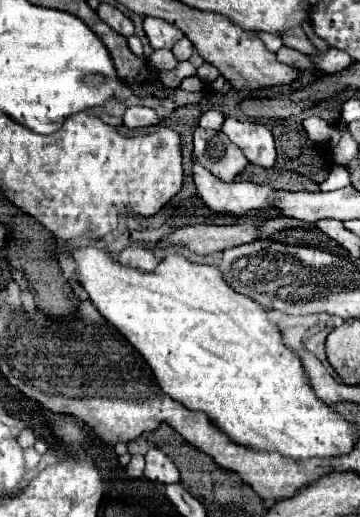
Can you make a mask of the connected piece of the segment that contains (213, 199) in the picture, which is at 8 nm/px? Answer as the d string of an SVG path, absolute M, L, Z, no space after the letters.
M192 165L194 183L202 201L216 213L244 215L250 209L264 209L270 205L270 195L276 191L270 185L254 183L224 183L202 165Z

